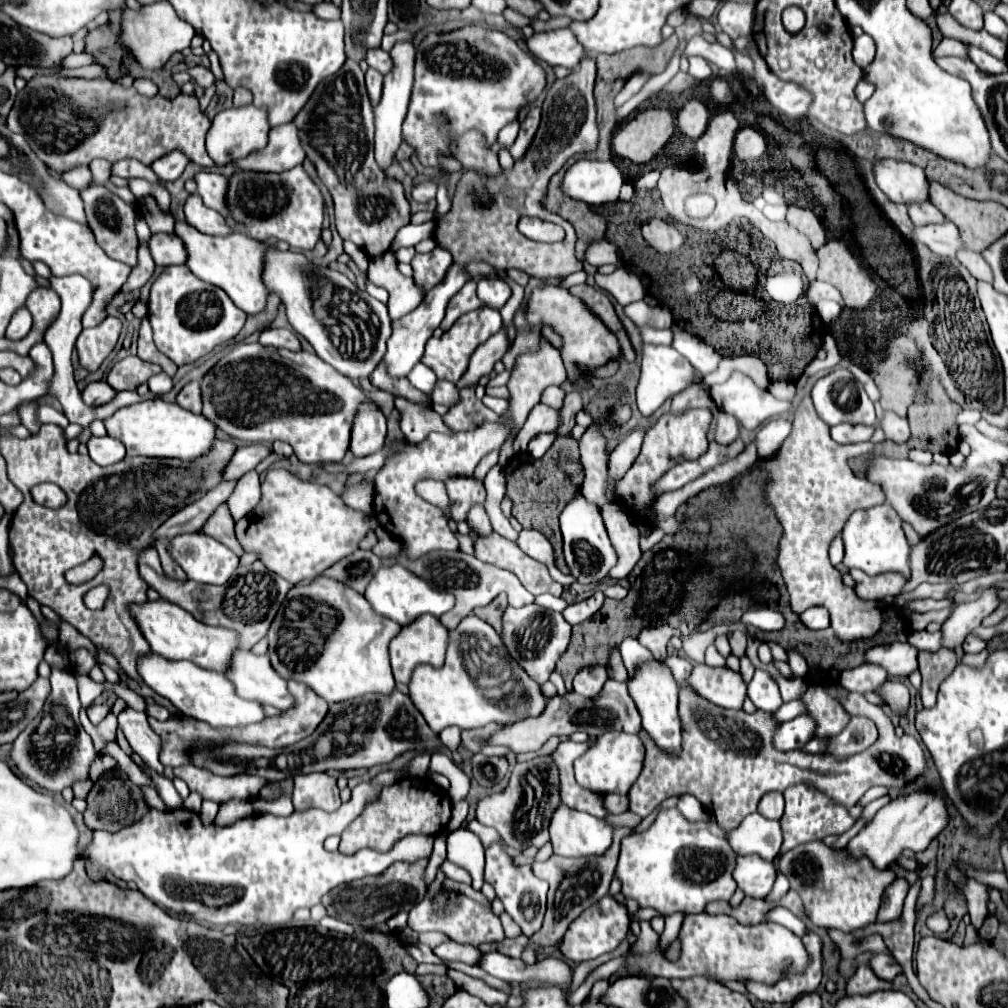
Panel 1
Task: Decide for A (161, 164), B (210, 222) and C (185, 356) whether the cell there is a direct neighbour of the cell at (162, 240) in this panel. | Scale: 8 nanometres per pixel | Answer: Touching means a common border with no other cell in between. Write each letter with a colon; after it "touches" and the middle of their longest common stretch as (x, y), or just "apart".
A: apart
B: apart
C: touches (176, 264)

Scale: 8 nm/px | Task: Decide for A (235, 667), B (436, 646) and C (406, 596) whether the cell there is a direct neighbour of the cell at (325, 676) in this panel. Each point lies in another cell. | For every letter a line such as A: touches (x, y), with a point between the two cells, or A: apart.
A: touches (275, 669)
B: touches (389, 656)
C: touches (379, 613)

